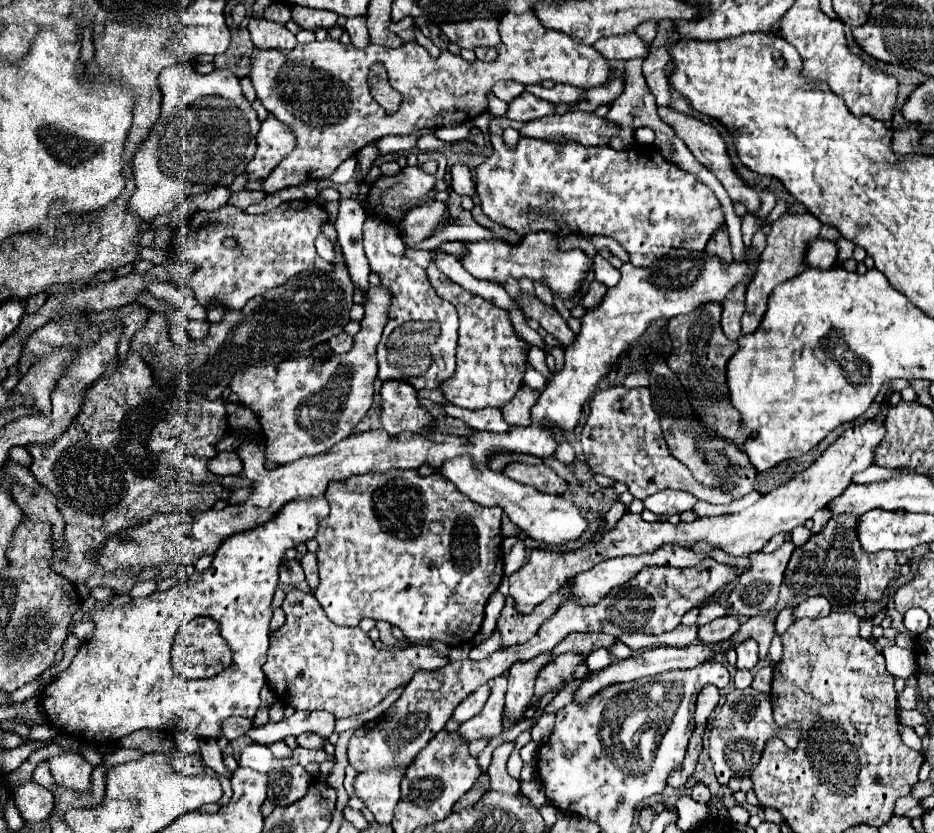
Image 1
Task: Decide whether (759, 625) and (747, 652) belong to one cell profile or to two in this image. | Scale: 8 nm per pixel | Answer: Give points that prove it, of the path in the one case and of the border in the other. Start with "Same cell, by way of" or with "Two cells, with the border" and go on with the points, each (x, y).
Two cells, with the border (736, 649), (742, 642), (744, 642), (744, 640), (747, 640), (748, 638), (753, 638), (754, 640), (756, 640), (759, 646), (760, 661)

